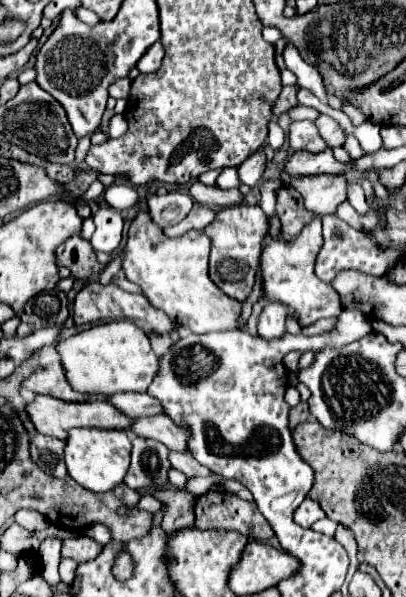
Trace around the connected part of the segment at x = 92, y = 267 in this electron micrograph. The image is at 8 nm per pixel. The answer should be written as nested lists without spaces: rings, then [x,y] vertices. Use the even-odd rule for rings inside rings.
[[[70,236],[70,240],[56,248],[56,264],[58,268],[66,266],[72,272],[72,278],[80,282],[98,280],[106,270],[106,264],[98,262],[92,244],[82,236]]]

